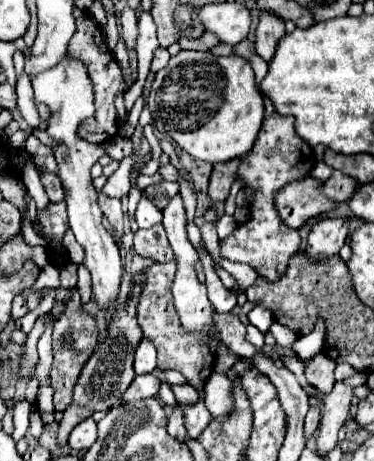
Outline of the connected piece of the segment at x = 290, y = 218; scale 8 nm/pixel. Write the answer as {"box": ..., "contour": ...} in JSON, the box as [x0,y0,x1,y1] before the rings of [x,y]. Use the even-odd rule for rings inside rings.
{"box":[276,177,338,229],"contour":[[[310,177],[278,191],[276,207],[288,227],[300,229],[308,219],[336,209],[338,203],[322,193],[322,181]]]}

